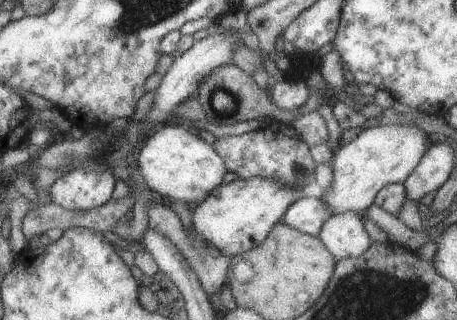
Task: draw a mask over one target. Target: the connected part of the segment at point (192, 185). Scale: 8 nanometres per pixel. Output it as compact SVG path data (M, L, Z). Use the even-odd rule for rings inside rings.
M169 122L154 128L143 138L137 151L137 160L145 182L152 191L189 204L200 203L208 198L209 193L223 182L223 176L228 172L224 158L217 154L213 146L182 125L172 125Z

